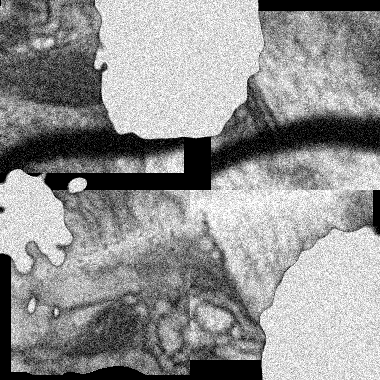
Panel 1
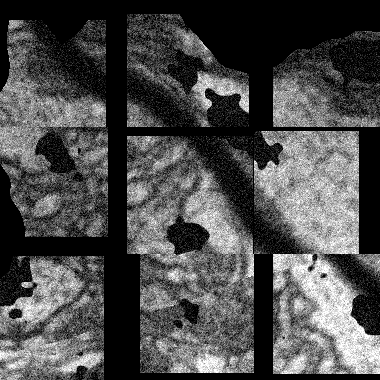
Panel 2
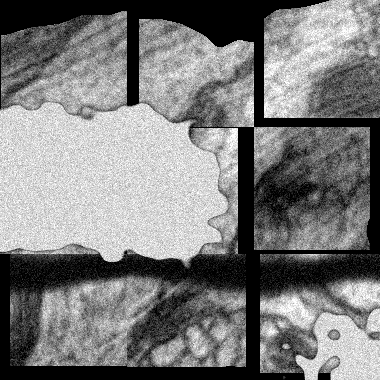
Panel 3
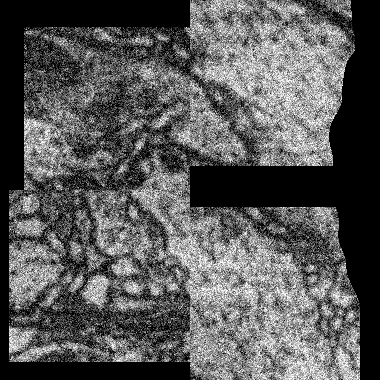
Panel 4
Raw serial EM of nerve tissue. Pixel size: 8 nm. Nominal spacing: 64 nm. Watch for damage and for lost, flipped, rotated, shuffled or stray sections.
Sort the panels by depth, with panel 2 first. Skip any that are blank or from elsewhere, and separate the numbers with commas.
2, 4, 1, 3

